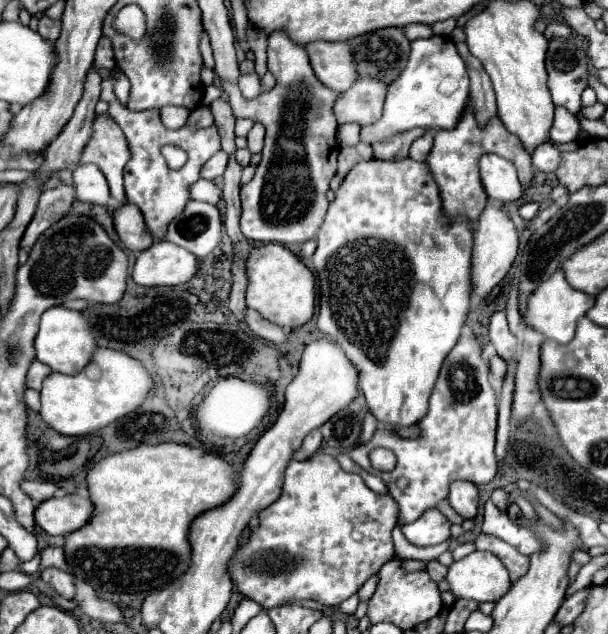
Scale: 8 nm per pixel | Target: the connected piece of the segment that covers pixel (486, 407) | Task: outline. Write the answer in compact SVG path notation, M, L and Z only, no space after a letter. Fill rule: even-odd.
M468 332L460 336L442 364L430 396L428 414L418 422L418 436L400 438L386 428L378 428L366 444L358 444L350 452L350 458L366 472L384 480L388 492L402 510L398 524L408 524L424 510L434 508L440 500L444 500L452 482L468 480L474 484L488 484L496 476L496 418L498 406L496 392L490 384L490 366L482 358L482 344L478 336ZM378 446L396 454L398 462L392 472L380 472L370 466L368 454Z

